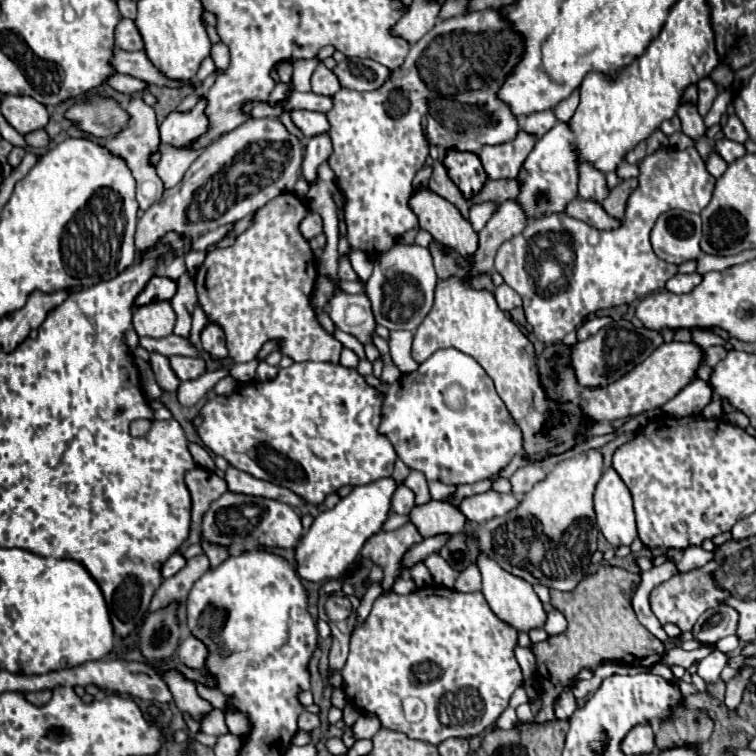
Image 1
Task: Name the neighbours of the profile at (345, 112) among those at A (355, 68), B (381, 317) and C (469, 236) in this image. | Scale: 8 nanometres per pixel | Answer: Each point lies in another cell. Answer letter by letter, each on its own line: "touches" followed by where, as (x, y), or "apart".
A: touches (370, 90)
B: touches (385, 251)
C: touches (413, 209)

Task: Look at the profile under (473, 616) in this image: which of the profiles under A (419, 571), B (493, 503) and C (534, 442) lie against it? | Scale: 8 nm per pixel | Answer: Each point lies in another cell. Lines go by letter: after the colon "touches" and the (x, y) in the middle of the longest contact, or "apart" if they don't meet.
A: touches (425, 586)
B: apart
C: apart

